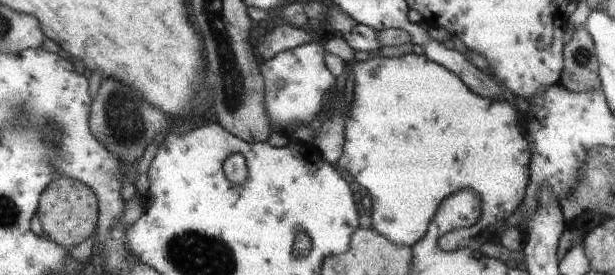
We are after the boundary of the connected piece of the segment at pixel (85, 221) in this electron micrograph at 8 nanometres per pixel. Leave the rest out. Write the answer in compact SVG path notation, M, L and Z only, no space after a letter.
M59 177L52 181L41 194L37 218L45 231L45 238L65 250L74 250L96 232L98 226L99 206L93 190L70 177Z

